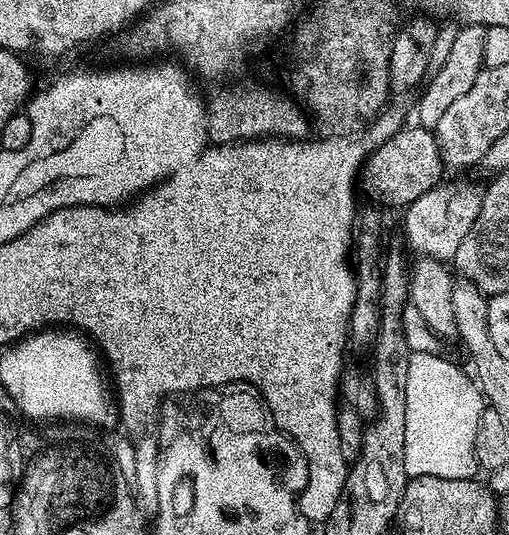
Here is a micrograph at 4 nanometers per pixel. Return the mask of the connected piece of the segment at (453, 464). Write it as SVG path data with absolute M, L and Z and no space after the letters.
M416 353L408 357L406 366L406 442L404 443L404 461L409 477L418 475L434 475L437 478L470 479L477 475L478 465L476 463L476 431L480 416L485 410L486 401L484 393L480 391L475 379L467 371L463 372L458 365L446 360L442 354Z

